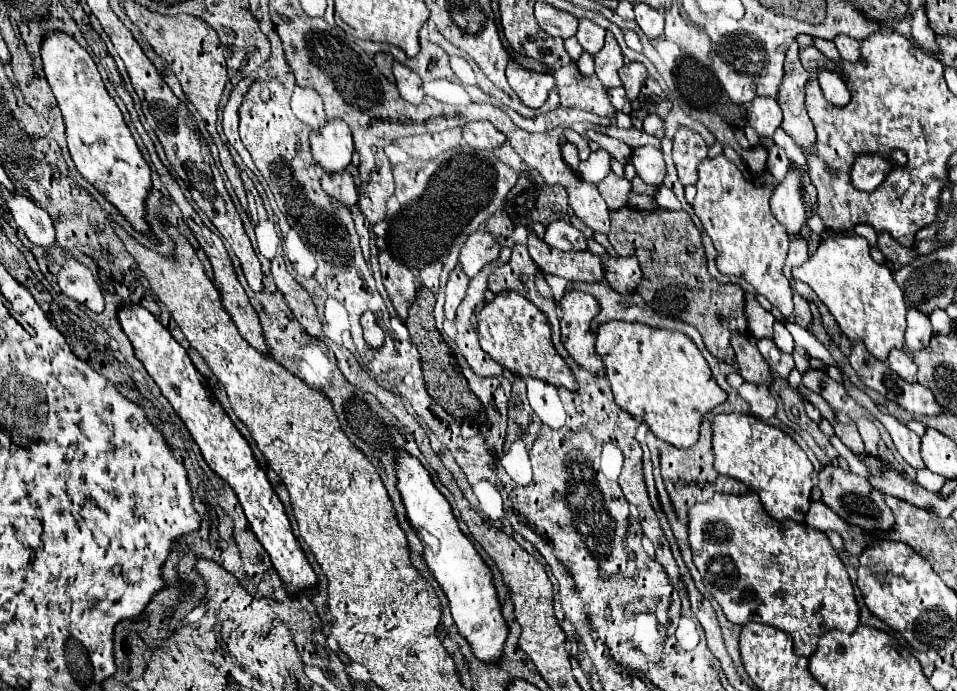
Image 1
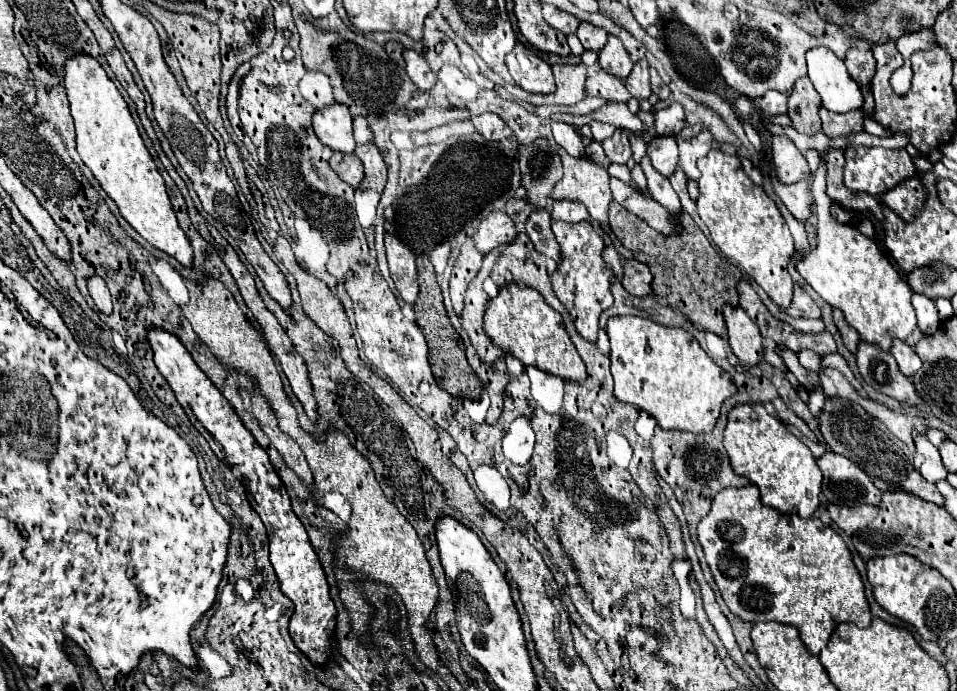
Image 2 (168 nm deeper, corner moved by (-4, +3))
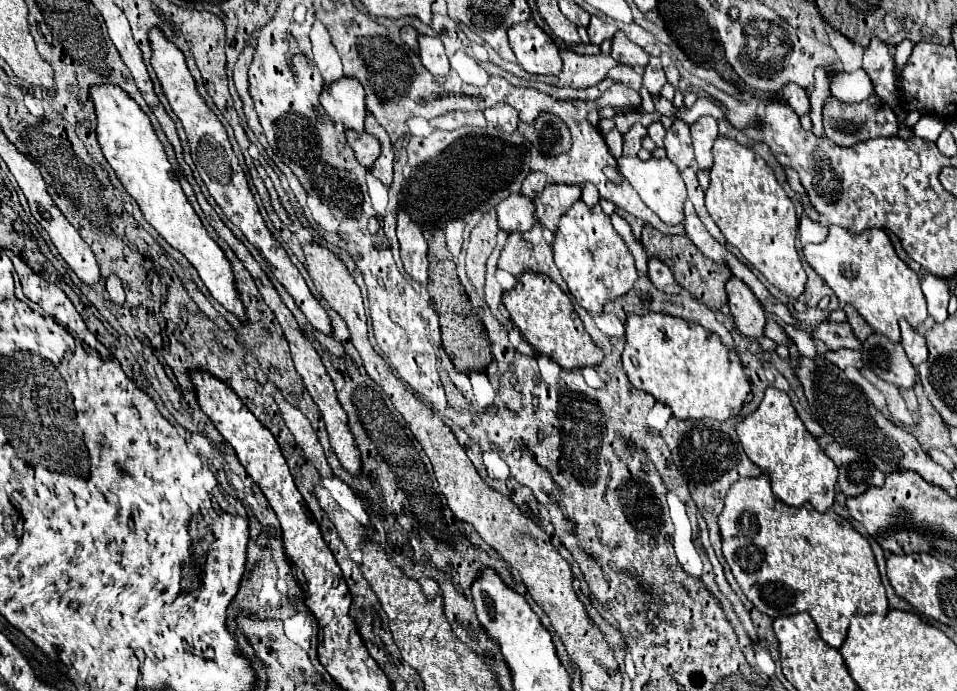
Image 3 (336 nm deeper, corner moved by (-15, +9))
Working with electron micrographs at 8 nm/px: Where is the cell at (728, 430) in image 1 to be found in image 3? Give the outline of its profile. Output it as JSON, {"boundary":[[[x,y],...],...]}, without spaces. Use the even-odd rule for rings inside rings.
{"boundary":[[[769,387],[759,409],[737,423],[737,435],[747,457],[771,477],[771,489],[777,499],[791,507],[811,503],[817,511],[831,509],[835,499],[837,467],[819,447],[817,439],[805,429],[785,391]]]}

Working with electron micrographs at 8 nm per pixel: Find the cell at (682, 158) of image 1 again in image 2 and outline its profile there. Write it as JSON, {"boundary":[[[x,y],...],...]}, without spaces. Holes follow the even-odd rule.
{"boundary":[[[702,123],[684,125],[684,131],[676,135],[678,147],[680,147],[680,167],[686,173],[688,179],[698,181],[700,171],[696,167],[696,161],[704,157],[712,149],[712,135]]]}

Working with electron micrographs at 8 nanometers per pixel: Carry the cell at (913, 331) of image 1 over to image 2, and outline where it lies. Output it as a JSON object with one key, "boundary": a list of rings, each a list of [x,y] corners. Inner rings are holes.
{"boundary":[[[914,293],[912,295],[912,305],[916,309],[918,315],[918,327],[924,335],[934,335],[934,331],[940,327],[940,319],[938,319],[938,309],[934,305],[932,299],[928,299],[926,295]]]}

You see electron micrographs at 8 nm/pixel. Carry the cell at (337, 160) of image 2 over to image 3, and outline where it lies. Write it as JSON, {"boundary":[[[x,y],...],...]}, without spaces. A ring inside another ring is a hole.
{"boundary":[[[345,131],[345,137],[347,137],[347,143],[349,147],[353,149],[355,153],[355,159],[365,167],[365,169],[371,169],[375,159],[379,157],[379,141],[369,135],[369,133],[355,133],[355,131]]]}

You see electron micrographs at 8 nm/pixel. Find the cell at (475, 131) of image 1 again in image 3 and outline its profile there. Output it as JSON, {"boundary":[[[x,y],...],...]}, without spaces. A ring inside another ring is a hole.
{"boundary":[[[499,103],[495,107],[489,107],[483,111],[487,123],[491,123],[493,127],[505,131],[505,133],[515,133],[517,125],[519,125],[519,117],[515,113],[515,109],[511,109],[505,103]]]}

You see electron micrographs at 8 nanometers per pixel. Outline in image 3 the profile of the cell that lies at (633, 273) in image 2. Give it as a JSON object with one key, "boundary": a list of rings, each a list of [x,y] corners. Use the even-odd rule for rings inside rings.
{"boundary":[[[655,257],[649,259],[649,279],[651,279],[651,283],[653,283],[659,291],[663,291],[663,293],[677,295],[677,293],[681,291],[681,287],[679,287],[679,285],[675,283],[675,279],[673,279],[671,269],[669,269],[663,261],[659,261],[659,259],[655,259]]]}

